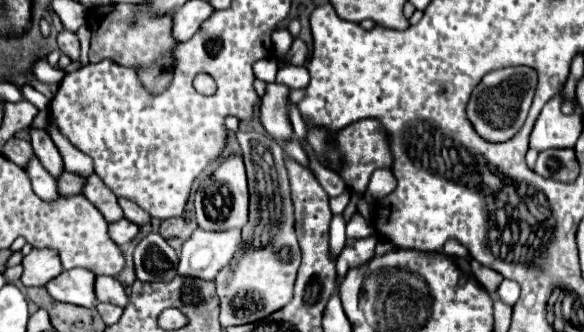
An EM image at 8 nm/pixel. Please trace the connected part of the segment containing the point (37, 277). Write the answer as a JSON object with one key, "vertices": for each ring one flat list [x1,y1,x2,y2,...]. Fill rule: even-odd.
{"vertices":[[34,248,28,256,24,256,22,266,24,272,20,282,24,286,46,286,52,278,56,278,62,272,58,252,50,248,42,248,42,250]]}

